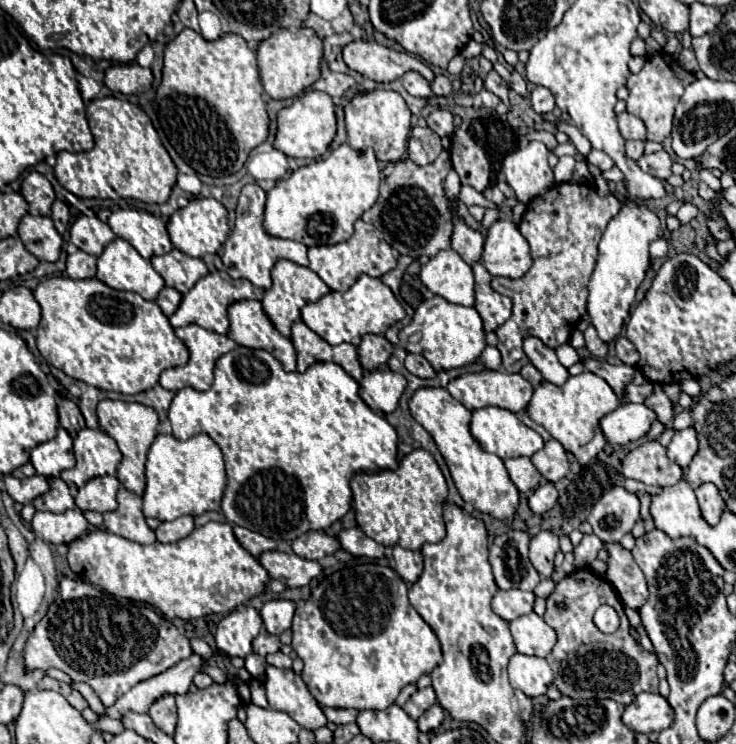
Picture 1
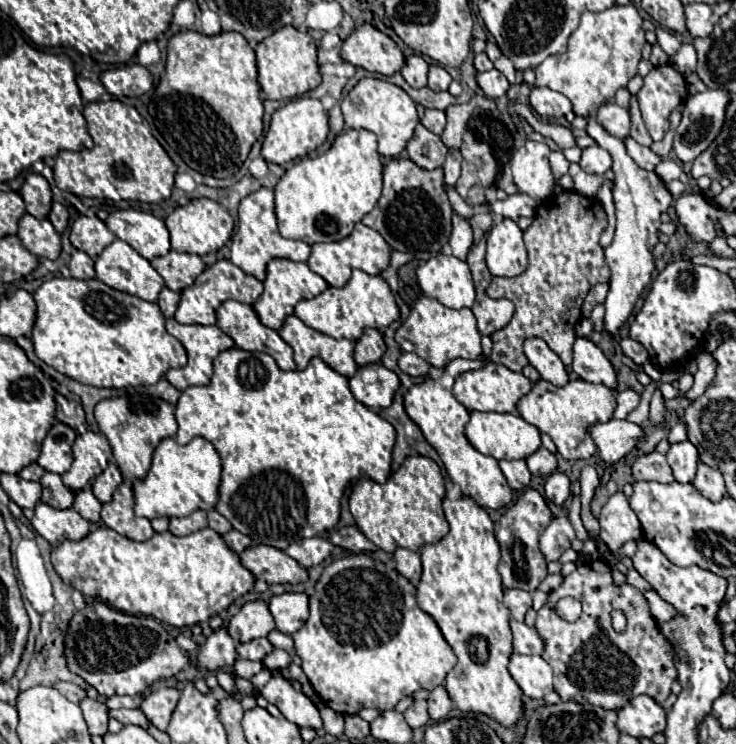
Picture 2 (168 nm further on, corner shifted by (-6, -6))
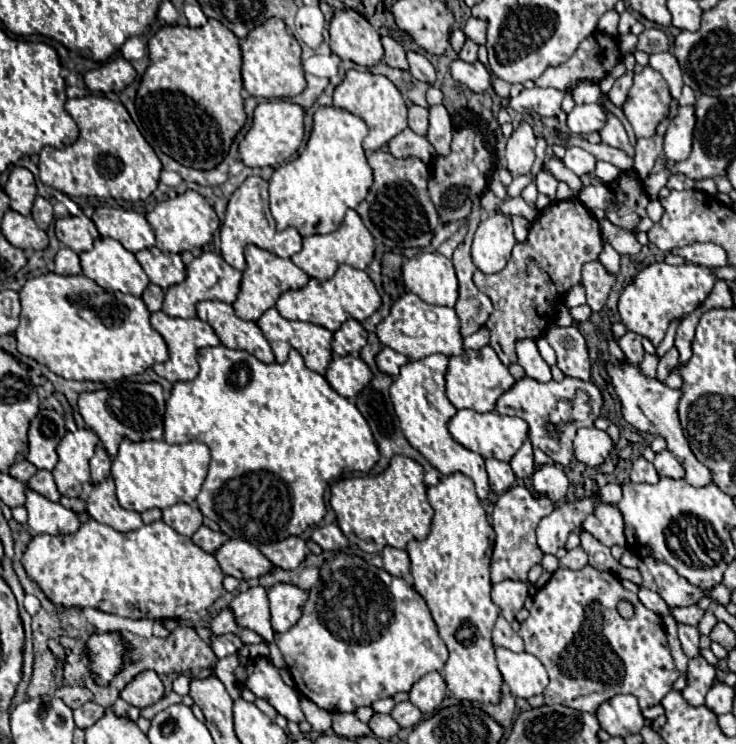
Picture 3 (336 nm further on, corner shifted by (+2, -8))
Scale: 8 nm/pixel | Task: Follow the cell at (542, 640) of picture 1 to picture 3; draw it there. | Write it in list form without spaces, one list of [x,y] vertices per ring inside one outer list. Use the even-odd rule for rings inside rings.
[[[499,616],[493,626],[493,644],[503,646],[511,652],[523,652],[523,640],[519,638],[519,634],[511,628],[511,624],[503,616]]]

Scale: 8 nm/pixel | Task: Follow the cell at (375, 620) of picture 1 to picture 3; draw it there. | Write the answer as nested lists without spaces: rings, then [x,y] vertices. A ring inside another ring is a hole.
[[[343,552],[325,560],[317,584],[309,590],[303,616],[289,632],[275,634],[275,642],[283,652],[295,688],[327,712],[355,712],[359,706],[371,706],[379,698],[409,692],[415,680],[427,672],[441,670],[447,660],[447,646],[439,638],[419,592],[403,578],[395,578],[383,568],[367,568],[363,558]]]

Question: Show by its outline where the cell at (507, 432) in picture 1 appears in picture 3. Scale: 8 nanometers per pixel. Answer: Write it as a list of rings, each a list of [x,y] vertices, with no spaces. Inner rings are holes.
[[[457,410],[457,414],[449,420],[449,432],[451,436],[463,444],[465,448],[481,454],[483,458],[497,458],[503,462],[509,462],[513,454],[521,448],[523,440],[527,438],[527,422],[515,416],[501,416],[499,412],[475,412],[475,410]]]

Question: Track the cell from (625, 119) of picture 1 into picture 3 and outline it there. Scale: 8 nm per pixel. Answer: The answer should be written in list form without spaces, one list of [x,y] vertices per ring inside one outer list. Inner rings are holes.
[[[581,104],[567,114],[567,126],[573,134],[589,134],[605,124],[605,114],[599,104]]]

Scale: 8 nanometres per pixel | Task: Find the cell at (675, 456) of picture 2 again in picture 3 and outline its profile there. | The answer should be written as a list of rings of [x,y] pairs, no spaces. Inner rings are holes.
[[[663,450],[655,456],[653,460],[659,476],[667,476],[667,478],[683,478],[685,476],[685,470],[683,466],[679,464],[679,460],[669,452],[669,450]]]

